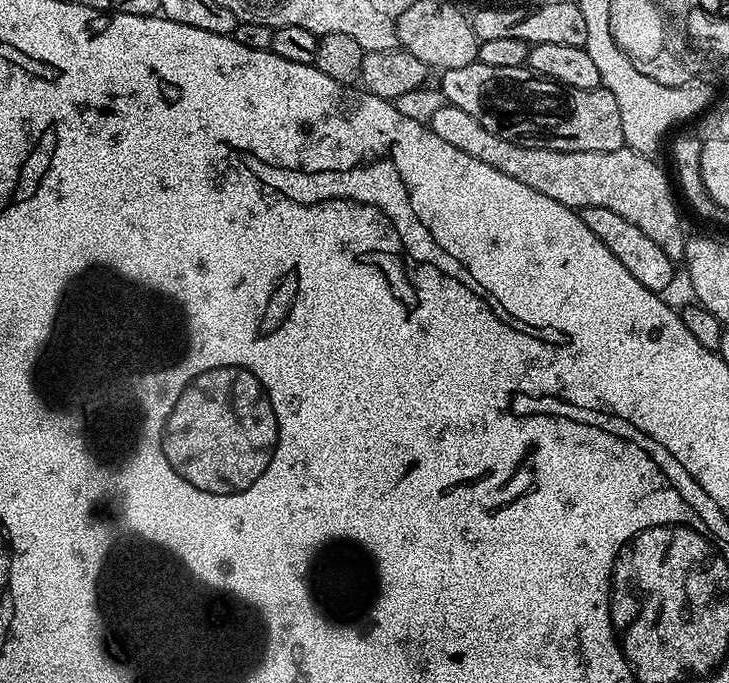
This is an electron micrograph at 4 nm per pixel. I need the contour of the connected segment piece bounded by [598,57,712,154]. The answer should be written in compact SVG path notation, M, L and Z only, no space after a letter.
M622 57L620 64L600 64L600 78L606 78L603 88L618 101L618 114L622 114L622 134L627 147L645 154L655 153L660 139L671 130L675 124L683 120L699 117L711 98L712 92L704 82L693 82L680 87L659 85L658 82L644 77L638 71L633 71L628 60Z

